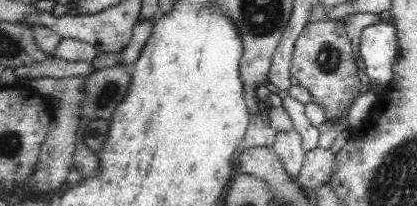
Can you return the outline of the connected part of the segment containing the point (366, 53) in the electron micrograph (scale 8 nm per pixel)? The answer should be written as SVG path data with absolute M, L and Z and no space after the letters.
M381 21L364 27L360 35L360 53L363 73L374 83L392 83L395 78L393 65L401 59L395 25Z

